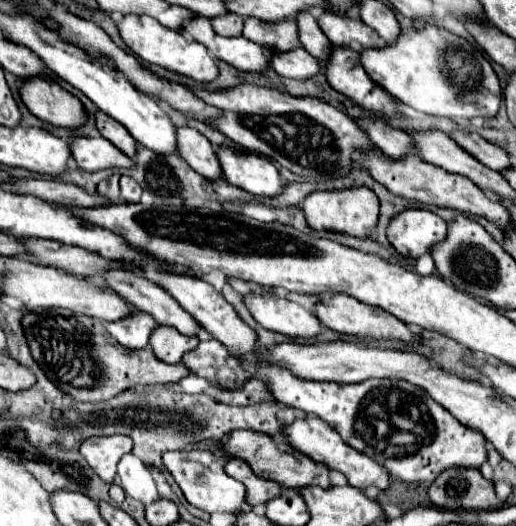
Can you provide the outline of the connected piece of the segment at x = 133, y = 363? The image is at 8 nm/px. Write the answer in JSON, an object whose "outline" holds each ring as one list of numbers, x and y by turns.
{"outline":[[43,310,43,312,25,312,21,318,23,334,31,356,49,376,49,380,73,400,79,402,97,402,109,400,121,390,127,390,137,384,173,384,189,374,181,364,167,364,157,360,157,356,147,350,129,350,121,346,97,318,83,314,73,314,71,310]]}

